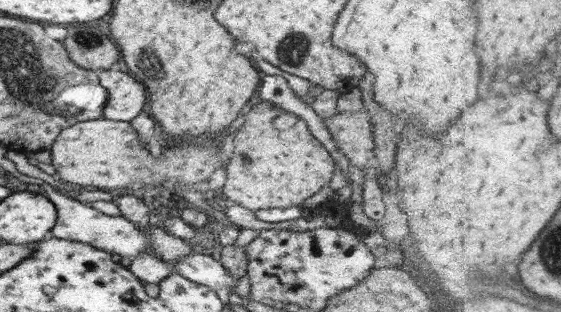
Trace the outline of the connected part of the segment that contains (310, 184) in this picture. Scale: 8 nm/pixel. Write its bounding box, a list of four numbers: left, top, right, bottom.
[223,101,335,211]

